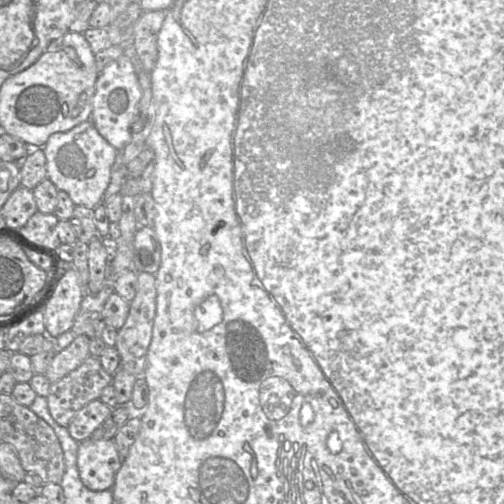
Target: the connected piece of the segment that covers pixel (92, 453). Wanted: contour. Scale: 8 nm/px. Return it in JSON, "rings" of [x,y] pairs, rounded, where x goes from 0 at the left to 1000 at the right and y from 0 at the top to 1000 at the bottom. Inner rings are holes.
{"rings":[[[177,869],[157,879],[155,935],[165,960],[179,972],[222,970],[242,917],[224,871]]]}

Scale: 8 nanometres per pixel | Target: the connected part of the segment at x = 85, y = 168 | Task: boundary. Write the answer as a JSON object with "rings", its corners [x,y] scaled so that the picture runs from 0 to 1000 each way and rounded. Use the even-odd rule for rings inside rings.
{"rings":[[[181,238],[133,262],[101,266],[83,296],[91,312],[93,353],[115,377],[129,379],[147,407],[187,417],[196,405],[206,405],[206,385],[236,300],[196,266]]]}

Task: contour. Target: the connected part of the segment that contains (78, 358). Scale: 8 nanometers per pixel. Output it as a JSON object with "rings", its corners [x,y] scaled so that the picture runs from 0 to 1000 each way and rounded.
{"rings":[[[155,665],[135,688],[111,698],[89,740],[101,762],[153,732],[179,706],[179,675],[169,665]]]}

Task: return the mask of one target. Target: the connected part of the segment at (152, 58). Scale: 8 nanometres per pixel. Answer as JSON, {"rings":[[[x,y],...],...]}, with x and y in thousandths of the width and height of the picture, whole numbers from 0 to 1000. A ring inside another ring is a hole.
{"rings":[[[286,22],[270,46],[264,93],[286,137],[300,145],[313,117],[313,75],[329,22]]]}

